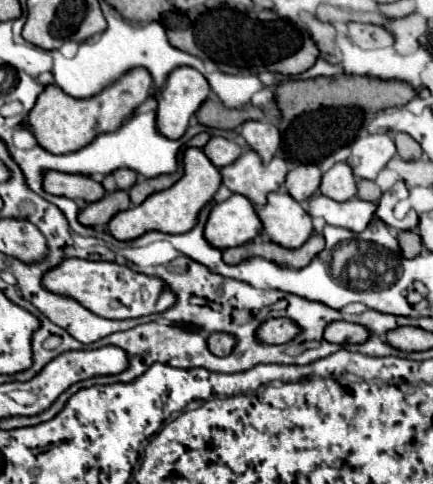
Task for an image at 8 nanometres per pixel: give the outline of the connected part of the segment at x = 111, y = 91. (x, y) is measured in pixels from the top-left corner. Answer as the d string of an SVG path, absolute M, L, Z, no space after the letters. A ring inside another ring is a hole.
M143 67L129 69L117 81L113 81L103 91L87 99L69 97L67 93L63 93L61 87L47 85L43 93L39 95L35 107L31 109L27 123L31 125L31 131L37 137L37 143L43 145L43 149L57 155L71 153L91 143L95 135L105 131L115 131L123 123L123 119L131 115L147 99L151 85L153 85L153 79L149 71Z

